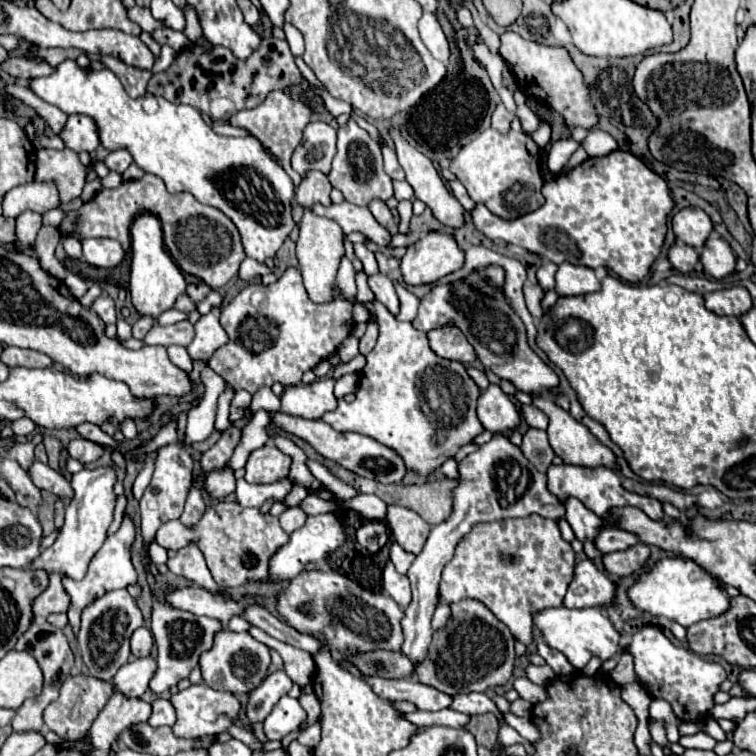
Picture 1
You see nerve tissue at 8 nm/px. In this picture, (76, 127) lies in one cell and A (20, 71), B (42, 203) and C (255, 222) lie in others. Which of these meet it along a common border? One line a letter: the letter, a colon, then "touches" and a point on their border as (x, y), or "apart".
A: apart
B: apart
C: touches (93, 122)

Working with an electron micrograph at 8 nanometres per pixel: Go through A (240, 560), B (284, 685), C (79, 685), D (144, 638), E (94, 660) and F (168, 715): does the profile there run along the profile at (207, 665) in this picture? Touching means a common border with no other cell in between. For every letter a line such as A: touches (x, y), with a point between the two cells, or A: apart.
A: apart
B: touches (260, 683)
C: apart
D: apart
E: apart
F: apart

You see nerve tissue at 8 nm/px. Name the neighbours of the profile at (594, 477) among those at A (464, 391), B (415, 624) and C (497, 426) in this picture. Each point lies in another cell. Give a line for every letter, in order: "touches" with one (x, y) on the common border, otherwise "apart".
A: apart
B: touches (551, 491)
C: apart

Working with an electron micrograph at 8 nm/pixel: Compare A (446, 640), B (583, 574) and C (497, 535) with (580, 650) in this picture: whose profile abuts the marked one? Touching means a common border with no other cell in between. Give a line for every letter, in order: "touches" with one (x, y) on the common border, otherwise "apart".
A: apart
B: touches (581, 607)
C: touches (540, 610)

